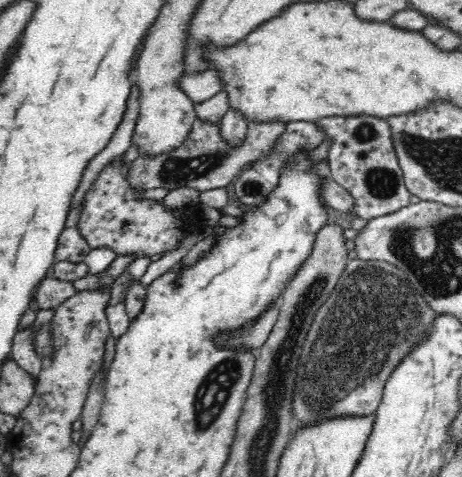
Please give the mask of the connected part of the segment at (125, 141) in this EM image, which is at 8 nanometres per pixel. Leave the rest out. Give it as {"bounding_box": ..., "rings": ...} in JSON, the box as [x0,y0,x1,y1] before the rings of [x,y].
{"bounding_box":[69,82,140,211],"rings":[[[132,82],[131,89],[129,89],[129,97],[127,97],[127,103],[125,103],[125,113],[121,117],[121,123],[117,125],[117,130],[113,133],[107,146],[87,163],[83,175],[79,177],[79,185],[77,185],[75,193],[73,193],[69,211],[81,205],[85,193],[90,189],[93,181],[102,173],[102,170],[111,161],[119,158],[132,147],[139,110],[140,89],[136,83]]]}

